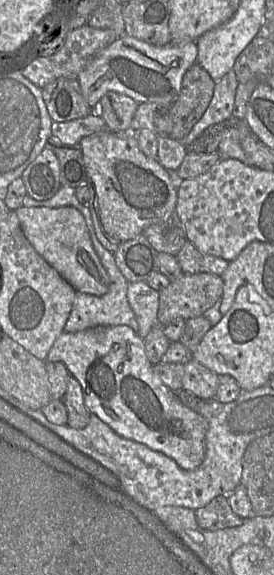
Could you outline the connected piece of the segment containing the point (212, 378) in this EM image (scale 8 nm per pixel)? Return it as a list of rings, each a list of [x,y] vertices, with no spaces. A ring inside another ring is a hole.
[[[193,359],[184,365],[183,389],[203,400],[216,399],[219,375]]]

